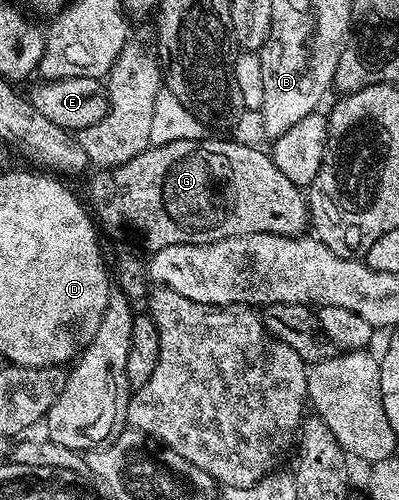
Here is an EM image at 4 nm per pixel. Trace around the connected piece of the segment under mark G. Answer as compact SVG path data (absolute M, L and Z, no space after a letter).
M207 136L150 146L135 156L135 160L127 160L112 168L101 168L105 170L99 171L89 182L88 202L100 229L113 234L126 222L150 242L150 247L159 250L171 244L211 244L248 234L282 234L288 238L304 235L311 219L302 187L291 184L291 180L275 168L272 157L266 151L264 154L241 142L224 142L221 139L224 137L213 137L217 138Z

